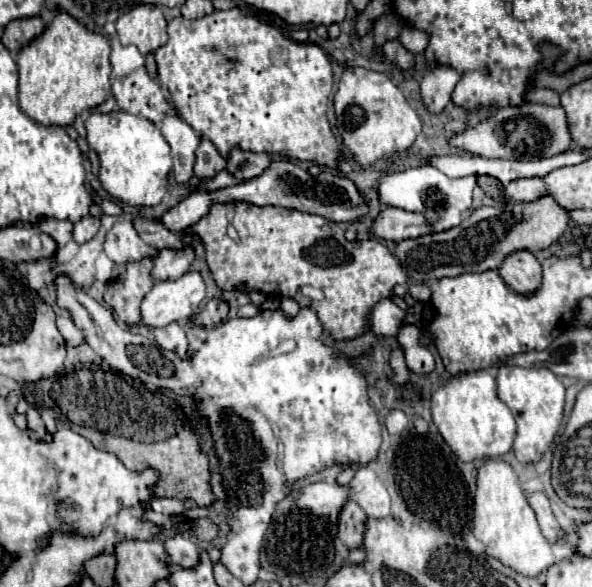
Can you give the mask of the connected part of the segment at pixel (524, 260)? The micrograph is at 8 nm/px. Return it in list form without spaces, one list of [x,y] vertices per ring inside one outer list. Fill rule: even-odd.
[[[522,249],[510,253],[500,267],[504,283],[518,293],[534,293],[542,283],[542,267],[538,259]]]

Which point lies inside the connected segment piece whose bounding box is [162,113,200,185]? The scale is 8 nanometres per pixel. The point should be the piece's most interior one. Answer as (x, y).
(181, 137)

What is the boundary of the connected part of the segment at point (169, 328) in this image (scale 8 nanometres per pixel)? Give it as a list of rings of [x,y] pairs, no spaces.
[[[170,323],[166,327],[160,327],[160,329],[152,329],[156,341],[164,347],[164,349],[170,349],[174,353],[178,353],[180,357],[186,357],[188,353],[188,339],[186,339],[186,333],[182,329],[182,325],[178,323]]]

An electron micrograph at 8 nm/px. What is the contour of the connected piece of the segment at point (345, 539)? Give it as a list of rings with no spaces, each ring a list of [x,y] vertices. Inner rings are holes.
[[[348,501],[340,513],[340,529],[338,529],[338,539],[348,547],[348,549],[362,549],[362,539],[366,531],[366,513],[358,503]]]

